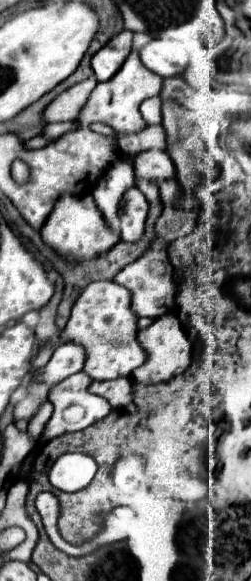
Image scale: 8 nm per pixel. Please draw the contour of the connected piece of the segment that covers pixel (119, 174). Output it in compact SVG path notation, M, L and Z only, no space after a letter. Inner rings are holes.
M117 159L105 175L99 179L97 187L93 189L93 199L105 217L105 221L117 223L119 221L119 201L123 199L123 193L127 189L135 187L135 175L133 175L133 165L129 161Z

